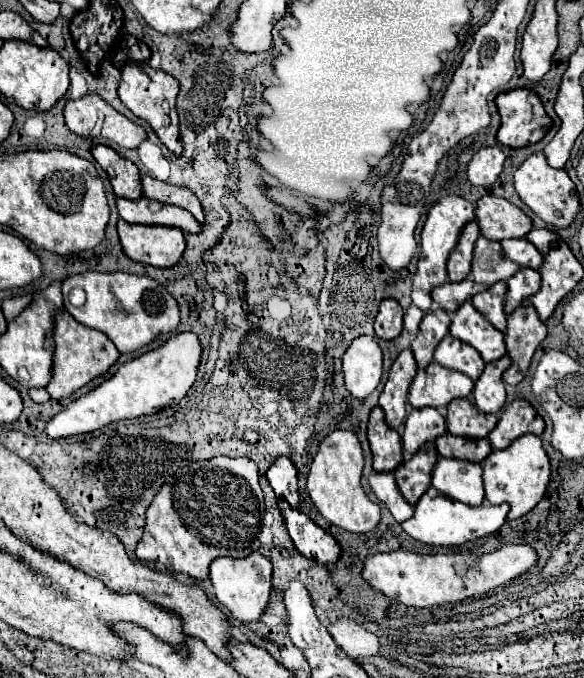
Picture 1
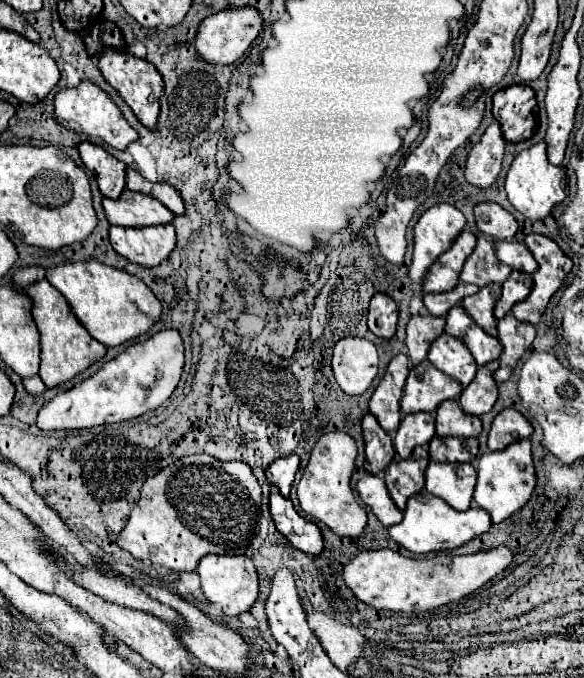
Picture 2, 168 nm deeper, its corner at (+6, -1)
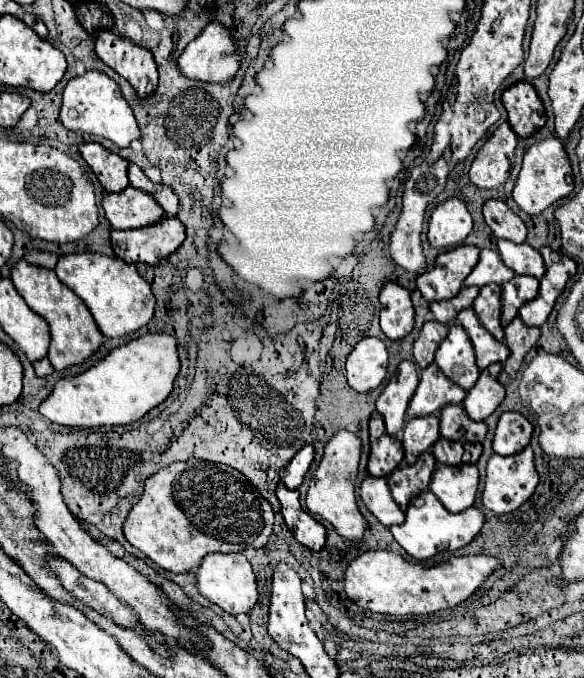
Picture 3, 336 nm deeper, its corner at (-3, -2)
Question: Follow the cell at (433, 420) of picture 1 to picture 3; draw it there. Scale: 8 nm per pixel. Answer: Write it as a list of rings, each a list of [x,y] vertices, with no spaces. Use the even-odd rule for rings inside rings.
[[[435,415],[409,419],[403,429],[403,451],[407,463],[413,465],[417,457],[429,451],[437,439],[439,439],[439,419]]]

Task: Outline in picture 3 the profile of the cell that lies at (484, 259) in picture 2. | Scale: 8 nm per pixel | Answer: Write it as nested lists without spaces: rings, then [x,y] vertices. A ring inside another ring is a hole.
[[[481,249],[479,251],[479,263],[475,265],[475,269],[469,273],[469,277],[465,279],[465,285],[477,285],[483,287],[487,283],[505,283],[509,279],[513,279],[515,273],[501,261],[497,251],[491,249]]]

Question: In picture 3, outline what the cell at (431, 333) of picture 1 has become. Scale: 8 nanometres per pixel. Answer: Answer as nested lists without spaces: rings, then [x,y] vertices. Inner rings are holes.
[[[429,321],[423,325],[419,337],[413,343],[413,361],[417,367],[427,367],[433,363],[435,351],[439,347],[439,343],[447,337],[449,325],[443,325],[439,321]]]

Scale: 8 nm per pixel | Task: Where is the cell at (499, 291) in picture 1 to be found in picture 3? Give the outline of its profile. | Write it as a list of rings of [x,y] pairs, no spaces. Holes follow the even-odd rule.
[[[495,283],[481,287],[481,293],[473,301],[473,311],[479,317],[479,321],[485,325],[485,329],[497,341],[503,341],[503,327],[499,323],[499,317],[501,317],[501,287],[495,285]]]

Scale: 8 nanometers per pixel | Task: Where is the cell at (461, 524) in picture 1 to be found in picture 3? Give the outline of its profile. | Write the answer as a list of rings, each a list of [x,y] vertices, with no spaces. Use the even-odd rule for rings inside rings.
[[[423,493],[419,495],[421,503],[409,503],[407,511],[405,511],[405,523],[401,525],[391,525],[389,531],[393,535],[393,539],[413,557],[413,559],[429,559],[433,555],[437,555],[437,551],[455,551],[465,547],[483,527],[485,517],[479,509],[469,507],[467,511],[461,513],[451,513],[447,511],[441,501],[431,493]]]

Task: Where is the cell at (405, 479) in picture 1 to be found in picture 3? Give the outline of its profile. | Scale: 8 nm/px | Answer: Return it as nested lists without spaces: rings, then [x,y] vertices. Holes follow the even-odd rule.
[[[425,451],[423,455],[419,455],[415,465],[397,469],[387,477],[391,495],[403,511],[407,509],[411,499],[429,491],[429,483],[431,483],[435,465],[437,465],[437,461],[433,459],[433,455],[429,451]]]

